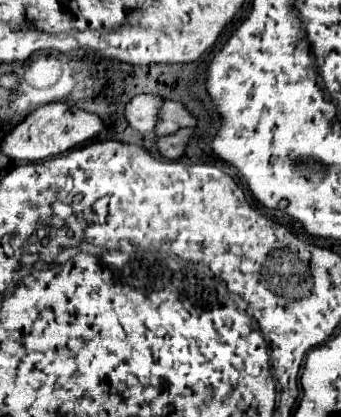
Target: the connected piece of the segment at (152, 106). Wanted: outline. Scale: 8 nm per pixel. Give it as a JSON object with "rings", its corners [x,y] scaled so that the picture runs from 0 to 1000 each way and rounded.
{"rings":[[[422,223],[399,228],[375,252],[370,252],[370,290],[411,319],[452,314],[463,290],[469,290],[469,261],[481,252],[481,233]]]}

